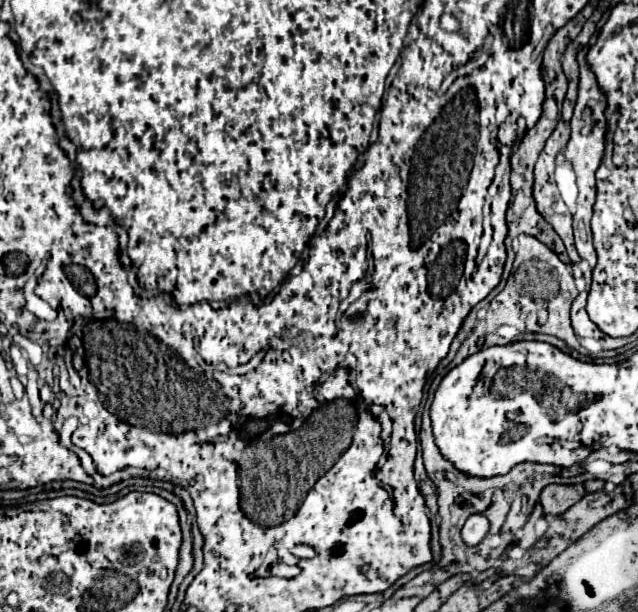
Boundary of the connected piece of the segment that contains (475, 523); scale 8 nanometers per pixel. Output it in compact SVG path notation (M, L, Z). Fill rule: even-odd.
M473 514L462 526L462 540L466 546L478 546L482 538L488 534L490 522L484 514Z

